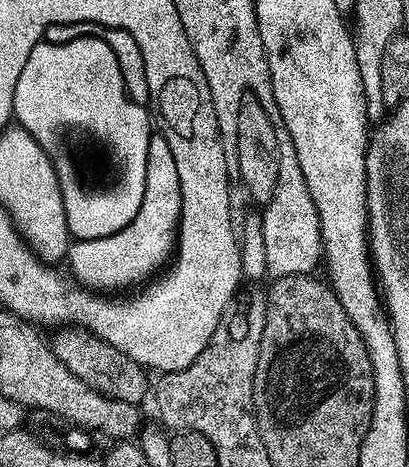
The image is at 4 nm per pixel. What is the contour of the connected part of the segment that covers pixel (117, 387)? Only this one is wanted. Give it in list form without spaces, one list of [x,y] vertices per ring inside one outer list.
[[[72,324],[58,328],[54,333],[57,334],[54,335],[53,341],[51,337],[53,354],[57,356],[59,363],[63,363],[67,367],[67,371],[71,371],[71,375],[83,379],[83,383],[87,383],[87,387],[99,391],[105,397],[119,399],[123,403],[131,403],[135,406],[140,406],[141,400],[148,393],[150,396],[150,374],[145,366],[128,357],[123,351],[119,351],[117,345],[107,343],[102,339],[100,332],[83,329]]]

